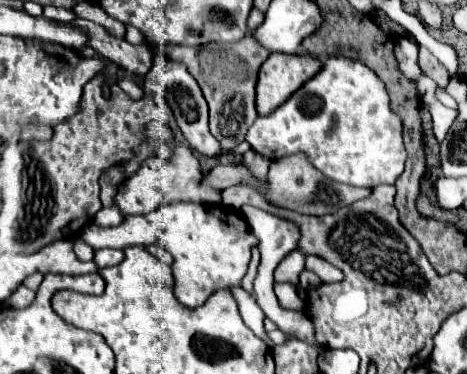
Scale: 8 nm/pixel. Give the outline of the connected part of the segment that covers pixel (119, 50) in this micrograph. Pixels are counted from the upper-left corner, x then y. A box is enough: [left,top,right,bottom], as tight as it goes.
[68,19,152,74]

